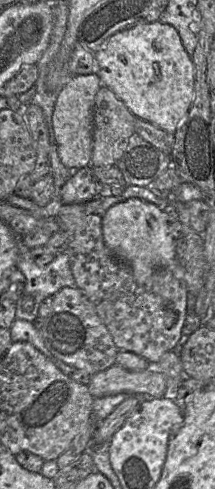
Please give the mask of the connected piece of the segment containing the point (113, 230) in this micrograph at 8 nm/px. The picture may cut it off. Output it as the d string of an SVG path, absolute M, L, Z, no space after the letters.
M129 198L113 205L102 216L102 233L106 247L116 258L130 266L138 284L144 284L157 269L178 262L167 217L153 203Z

